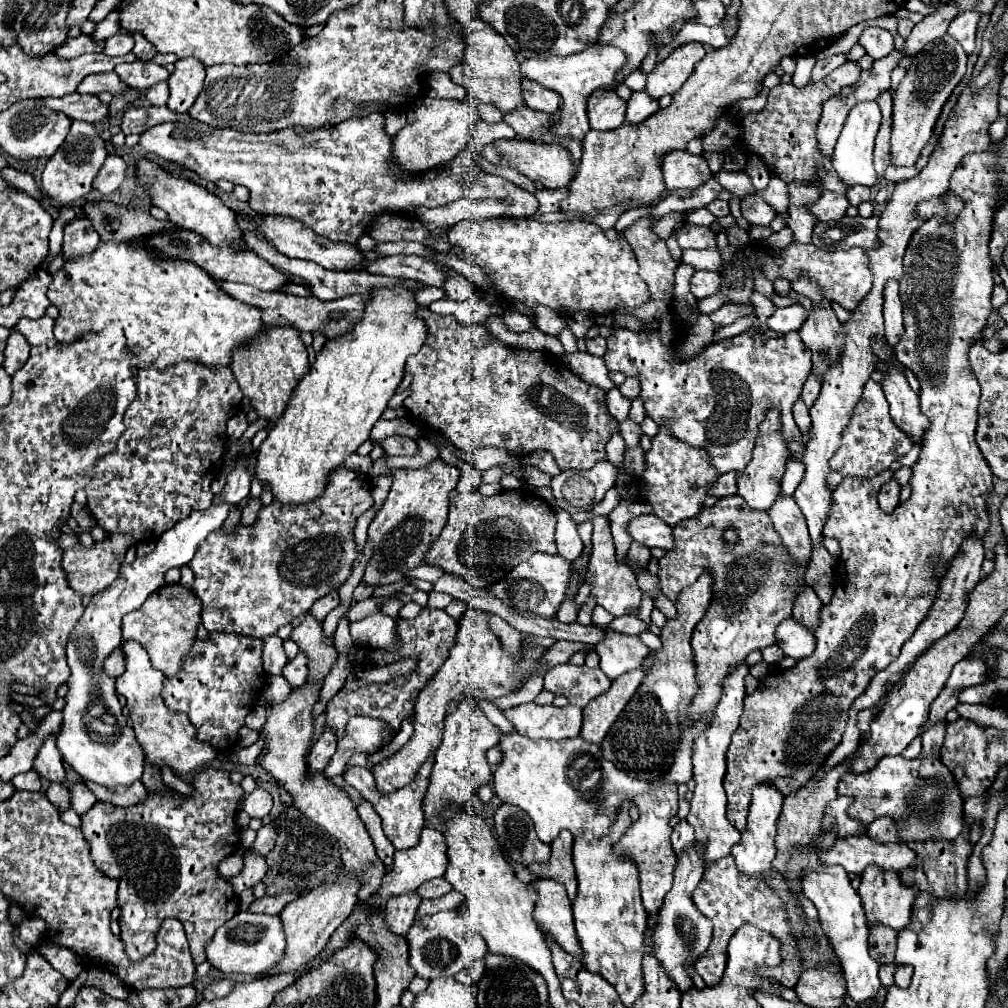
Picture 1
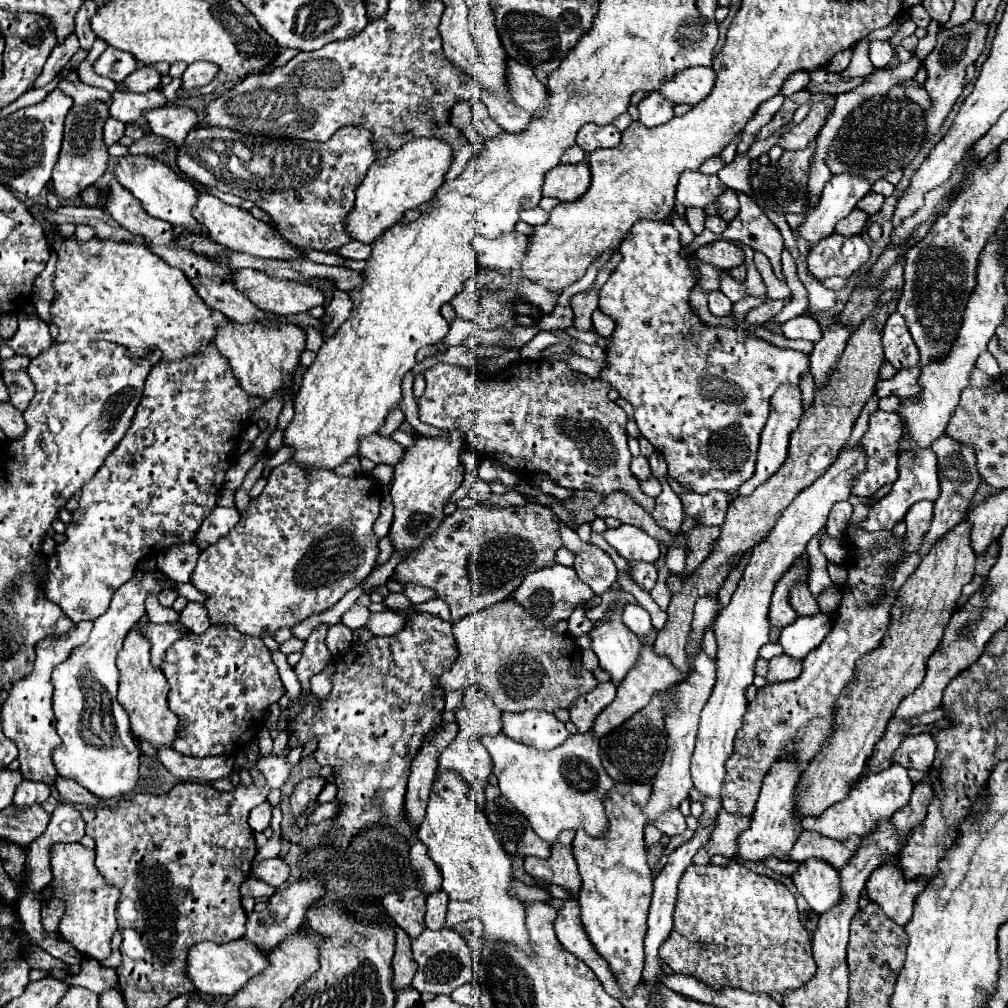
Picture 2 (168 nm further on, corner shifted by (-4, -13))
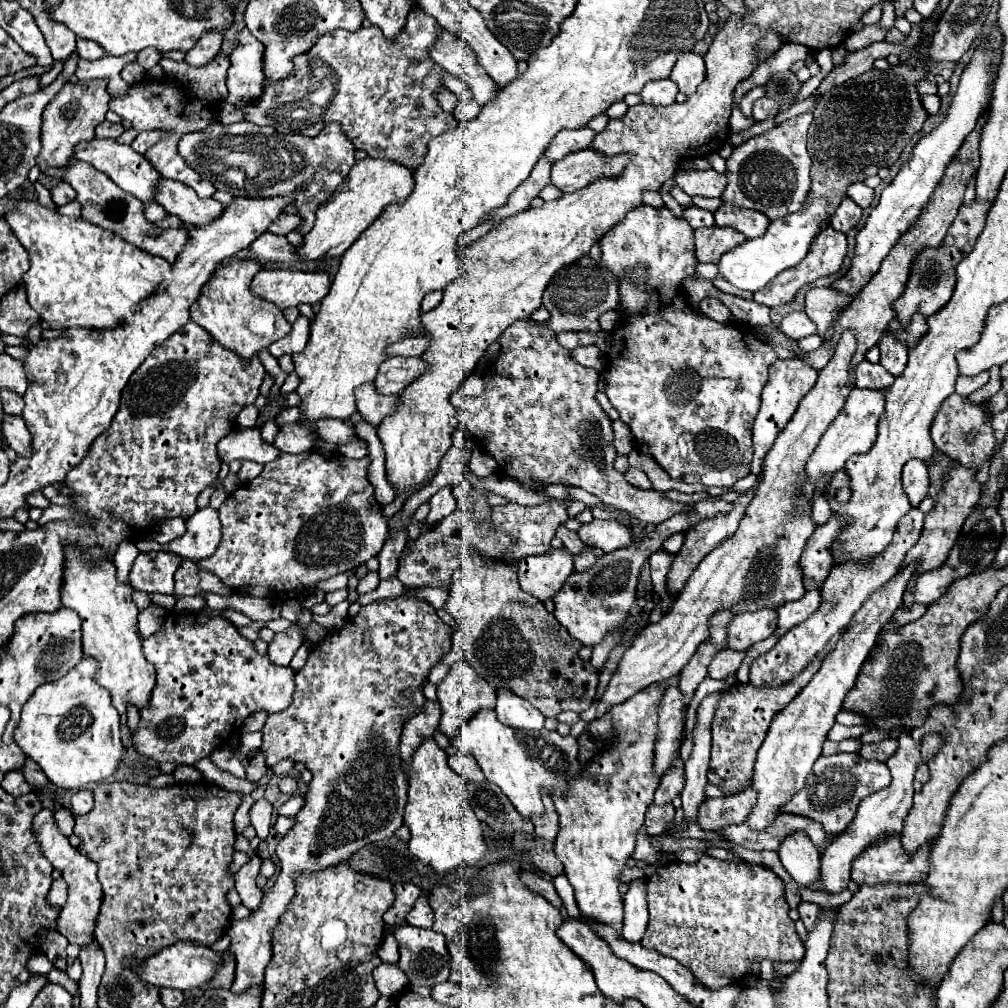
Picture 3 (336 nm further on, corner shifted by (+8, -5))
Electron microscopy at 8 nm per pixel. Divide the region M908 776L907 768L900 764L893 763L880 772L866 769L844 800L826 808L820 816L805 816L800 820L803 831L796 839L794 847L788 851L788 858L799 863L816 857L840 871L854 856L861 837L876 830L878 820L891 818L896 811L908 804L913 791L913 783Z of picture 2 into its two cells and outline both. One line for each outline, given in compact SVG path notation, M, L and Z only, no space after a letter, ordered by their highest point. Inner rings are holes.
M892 764L880 772L869 769L855 782L848 796L826 808L820 816L805 816L800 820L803 831L814 831L834 839L848 839L849 835L866 836L876 830L878 820L891 818L896 811L904 808L910 800L913 783L908 777L907 768Z
M802 831L794 847L788 851L788 858L799 863L816 857L840 871L852 859L860 841L861 837L857 835L849 835L848 839L834 839L814 831Z

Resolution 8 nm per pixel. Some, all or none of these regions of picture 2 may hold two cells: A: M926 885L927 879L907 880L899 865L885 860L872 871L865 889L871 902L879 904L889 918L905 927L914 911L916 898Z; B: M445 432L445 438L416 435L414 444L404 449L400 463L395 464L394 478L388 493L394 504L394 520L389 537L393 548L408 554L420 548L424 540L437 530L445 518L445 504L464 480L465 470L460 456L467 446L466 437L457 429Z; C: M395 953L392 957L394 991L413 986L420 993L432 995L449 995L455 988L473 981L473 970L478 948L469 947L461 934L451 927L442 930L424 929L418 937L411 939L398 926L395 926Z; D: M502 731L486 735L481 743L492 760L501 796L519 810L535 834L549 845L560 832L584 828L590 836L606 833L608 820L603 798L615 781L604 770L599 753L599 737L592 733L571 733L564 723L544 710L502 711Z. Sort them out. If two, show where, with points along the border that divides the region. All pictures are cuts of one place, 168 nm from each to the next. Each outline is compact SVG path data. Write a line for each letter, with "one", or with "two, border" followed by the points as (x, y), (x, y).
A: one
B: one
C: two, border (411, 939), (410, 949), (412, 959), (416, 964), (415, 972), (410, 982), (411, 985)
D: two, border (501, 732), (516, 741), (540, 749), (550, 749), (571, 735)

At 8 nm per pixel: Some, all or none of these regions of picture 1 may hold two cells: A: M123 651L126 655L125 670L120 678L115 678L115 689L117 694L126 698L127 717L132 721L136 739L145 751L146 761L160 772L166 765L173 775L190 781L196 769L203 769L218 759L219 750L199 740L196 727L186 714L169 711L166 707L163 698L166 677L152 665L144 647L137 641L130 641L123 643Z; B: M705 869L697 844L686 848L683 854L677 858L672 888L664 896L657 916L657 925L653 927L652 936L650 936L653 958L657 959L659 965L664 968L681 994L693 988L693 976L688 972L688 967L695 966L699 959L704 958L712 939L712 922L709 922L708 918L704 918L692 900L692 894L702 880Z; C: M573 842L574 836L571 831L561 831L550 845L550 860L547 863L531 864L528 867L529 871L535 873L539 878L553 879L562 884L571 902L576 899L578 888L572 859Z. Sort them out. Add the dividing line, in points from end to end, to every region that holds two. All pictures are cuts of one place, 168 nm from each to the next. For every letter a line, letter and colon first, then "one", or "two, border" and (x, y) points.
A: one
B: one
C: one

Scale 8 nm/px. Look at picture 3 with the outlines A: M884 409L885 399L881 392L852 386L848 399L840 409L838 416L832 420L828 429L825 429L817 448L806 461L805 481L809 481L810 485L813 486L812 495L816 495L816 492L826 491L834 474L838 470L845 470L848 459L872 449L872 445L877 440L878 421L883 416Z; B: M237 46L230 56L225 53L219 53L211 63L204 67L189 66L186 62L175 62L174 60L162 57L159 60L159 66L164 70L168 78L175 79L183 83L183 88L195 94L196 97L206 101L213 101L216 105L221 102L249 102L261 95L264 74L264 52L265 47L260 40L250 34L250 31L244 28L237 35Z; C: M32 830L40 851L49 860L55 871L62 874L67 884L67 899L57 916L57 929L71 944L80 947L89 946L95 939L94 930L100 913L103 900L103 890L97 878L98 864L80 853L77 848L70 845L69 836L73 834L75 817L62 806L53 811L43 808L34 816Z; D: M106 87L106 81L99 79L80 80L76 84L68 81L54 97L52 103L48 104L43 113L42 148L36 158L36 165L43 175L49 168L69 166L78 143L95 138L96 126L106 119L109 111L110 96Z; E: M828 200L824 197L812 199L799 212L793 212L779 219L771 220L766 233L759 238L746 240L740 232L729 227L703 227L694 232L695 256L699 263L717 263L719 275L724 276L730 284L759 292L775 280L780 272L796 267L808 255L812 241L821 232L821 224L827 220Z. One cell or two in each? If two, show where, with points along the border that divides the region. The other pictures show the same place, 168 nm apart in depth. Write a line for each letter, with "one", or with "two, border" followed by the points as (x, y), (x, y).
A: one
B: two, border (229, 56), (230, 62), (226, 70), (228, 92), (226, 100)
C: two, border (53, 811), (53, 822), (58, 830), (68, 837)
D: one
E: two, border (745, 239), (742, 243), (729, 249), (717, 262)

